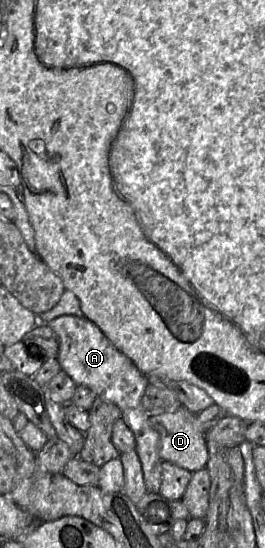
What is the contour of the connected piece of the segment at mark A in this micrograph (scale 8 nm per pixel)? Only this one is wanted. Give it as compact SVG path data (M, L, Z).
M63 315L63 316L59 316L53 320L51 320L50 322L41 322L40 320L38 321L38 323L45 323L47 324L50 328L53 329L54 333L56 334L56 339L59 343L59 351L58 351L58 356L57 359L59 361L59 364L61 366L61 370L64 371L66 374L68 374L71 379L75 382L75 384L77 386L86 386L89 389L91 389L96 395L97 398L101 398L102 400L105 400L107 402L113 403L115 404L121 411L121 418L124 420L124 422L126 423L126 425L131 429L131 431L133 432L134 436L135 436L135 441L136 441L136 447L135 450L137 451L138 457L139 457L139 461L142 467L142 472L143 472L143 480L144 480L144 484L147 490L147 493L155 493L158 494L160 492L160 484L161 484L161 463L162 460L159 456L159 449L160 449L160 440L159 440L159 434L158 432L151 426L150 424L150 416L146 413L146 411L143 409L142 407L142 396L145 392L146 387L149 385L149 381L148 381L148 376L144 375L134 364L133 362L127 357L125 356L123 353L121 353L108 339L107 337L103 334L103 332L100 330L100 328L94 324L93 322L91 322L90 320L88 320L87 318L83 317L76 317L76 316L72 316L72 315Z

